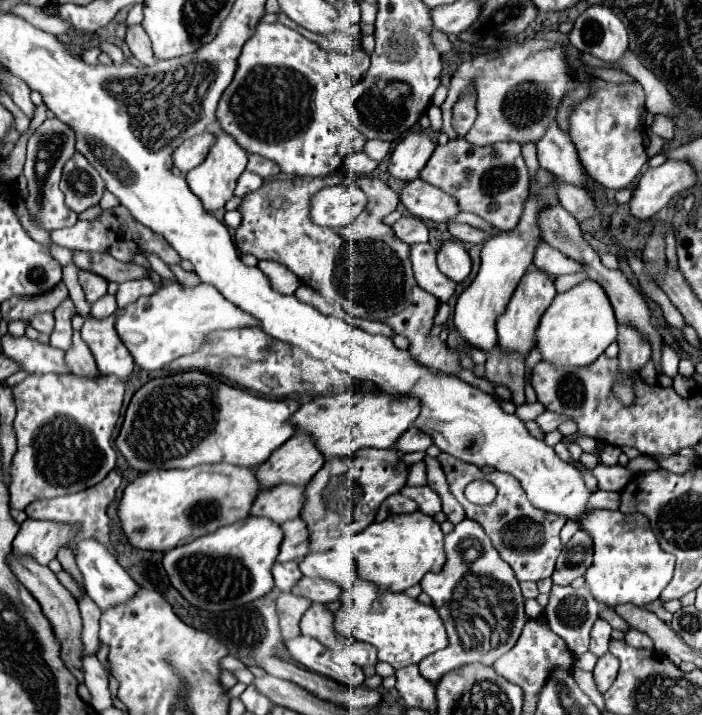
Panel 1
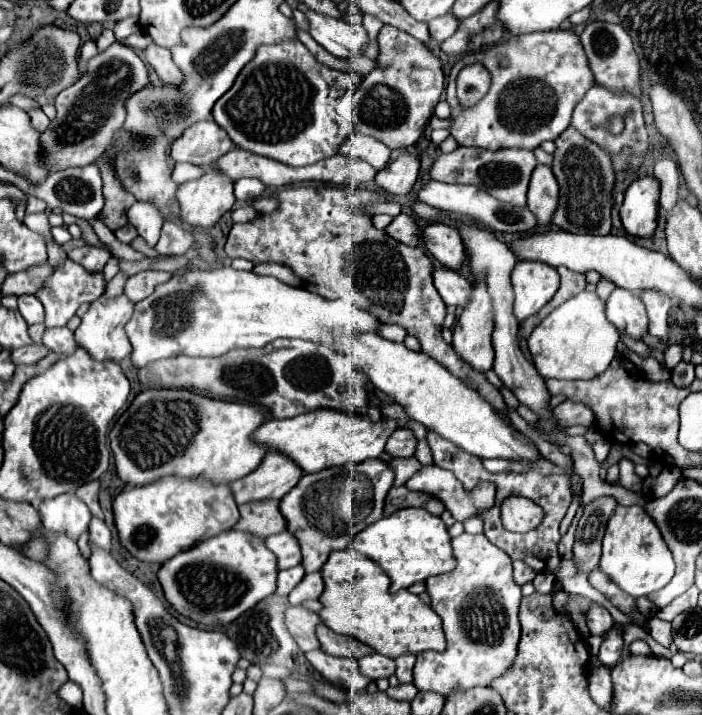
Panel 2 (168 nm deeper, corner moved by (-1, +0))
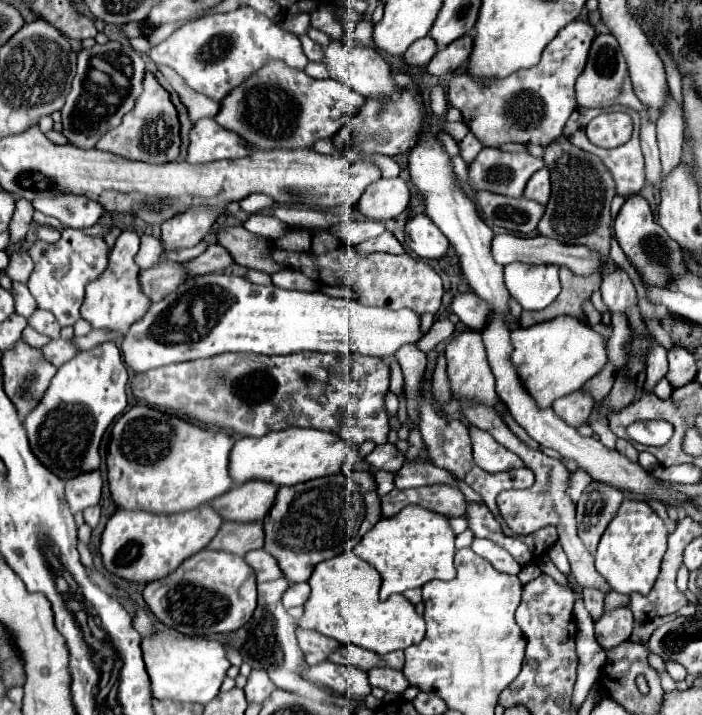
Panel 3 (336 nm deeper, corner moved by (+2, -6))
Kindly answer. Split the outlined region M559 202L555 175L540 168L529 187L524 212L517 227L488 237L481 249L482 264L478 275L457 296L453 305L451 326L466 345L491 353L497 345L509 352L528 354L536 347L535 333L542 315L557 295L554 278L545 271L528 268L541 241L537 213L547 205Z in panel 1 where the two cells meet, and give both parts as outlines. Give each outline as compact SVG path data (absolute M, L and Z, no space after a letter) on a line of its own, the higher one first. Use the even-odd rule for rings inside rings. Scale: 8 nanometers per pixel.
M540 168L535 180L529 187L529 197L525 201L524 212L517 227L510 231L488 237L483 242L481 249L482 264L478 275L473 281L457 296L457 302L453 305L453 319L451 326L455 328L459 336L466 345L491 353L497 346L498 335L496 322L501 314L506 311L507 305L512 295L522 279L524 273L533 264L534 252L541 241L541 232L537 224L537 213L547 205L559 202L559 191L557 190L557 180L555 175Z
M534 268L524 273L518 283L506 311L501 314L496 322L499 347L509 352L518 351L520 354L528 354L536 347L535 333L542 315L557 295L554 278L545 271Z

